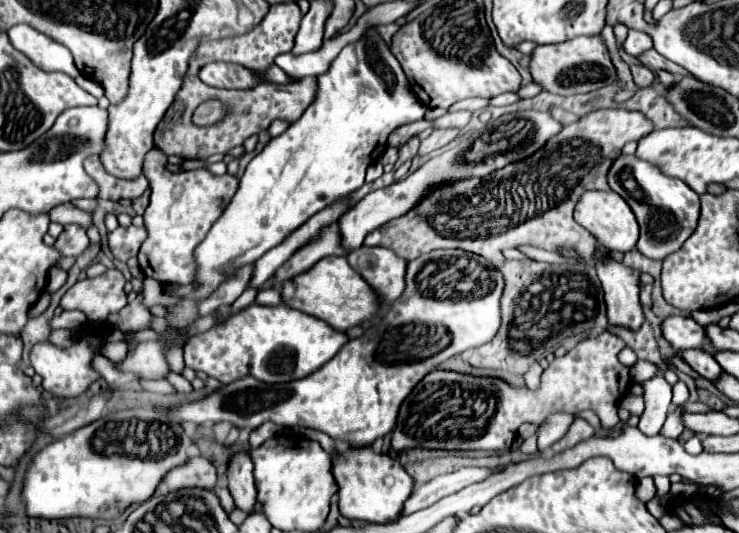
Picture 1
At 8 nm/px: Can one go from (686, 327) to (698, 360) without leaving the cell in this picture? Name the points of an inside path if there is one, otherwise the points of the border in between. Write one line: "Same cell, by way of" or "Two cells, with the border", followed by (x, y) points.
Two cells, with the border (677, 352), (689, 348), (700, 348), (701, 350), (712, 352)

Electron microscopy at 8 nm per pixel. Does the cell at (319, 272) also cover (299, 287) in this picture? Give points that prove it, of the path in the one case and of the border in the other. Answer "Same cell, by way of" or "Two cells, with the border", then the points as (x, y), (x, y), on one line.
Same cell, by way of (307, 280)

